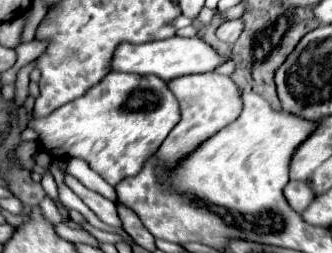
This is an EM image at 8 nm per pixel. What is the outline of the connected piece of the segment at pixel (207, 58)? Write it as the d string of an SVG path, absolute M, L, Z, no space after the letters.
M172 36L166 40L156 40L156 42L146 42L146 44L118 44L112 60L110 60L110 70L112 72L132 72L140 76L154 74L162 80L172 80L176 76L184 74L200 74L200 72L210 72L216 68L224 58L220 58L208 44L204 44L200 38L180 38Z

